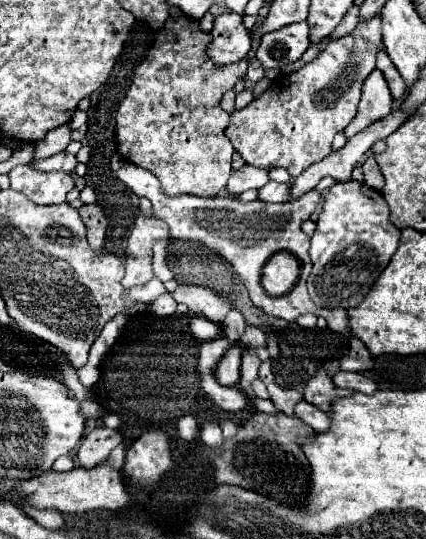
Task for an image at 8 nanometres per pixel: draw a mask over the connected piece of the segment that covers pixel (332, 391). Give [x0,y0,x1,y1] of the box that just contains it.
[303,371,353,411]

